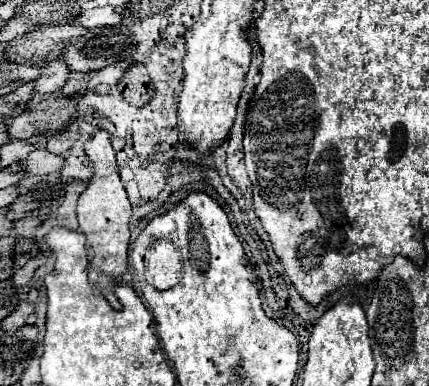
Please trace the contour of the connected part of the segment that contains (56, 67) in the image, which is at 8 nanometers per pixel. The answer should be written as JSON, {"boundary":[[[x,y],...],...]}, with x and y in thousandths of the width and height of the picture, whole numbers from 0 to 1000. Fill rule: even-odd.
{"boundary":[[[128,153],[119,168],[110,168],[100,179],[100,194],[82,210],[82,236],[86,241],[128,241],[138,231],[147,231],[147,220],[161,205],[166,179],[156,174],[156,163],[147,153]]]}

